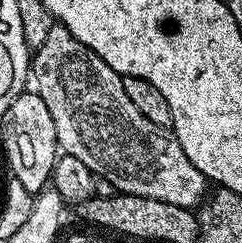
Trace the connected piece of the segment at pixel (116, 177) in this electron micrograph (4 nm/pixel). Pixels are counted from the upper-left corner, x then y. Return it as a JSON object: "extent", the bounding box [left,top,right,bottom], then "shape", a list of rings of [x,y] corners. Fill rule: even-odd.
{"extent":[31,25,207,208],"shape":[[[54,25],[43,45],[35,48],[31,55],[31,91],[43,97],[43,105],[51,112],[51,121],[55,121],[57,146],[64,154],[76,157],[91,169],[96,177],[111,181],[116,192],[134,194],[143,198],[154,198],[170,205],[196,208],[206,198],[207,180],[195,165],[191,165],[191,157],[183,153],[183,145],[168,127],[155,125],[155,121],[147,121],[131,97],[127,97],[125,79],[111,69],[93,51],[88,51],[71,32],[60,25]]]}

